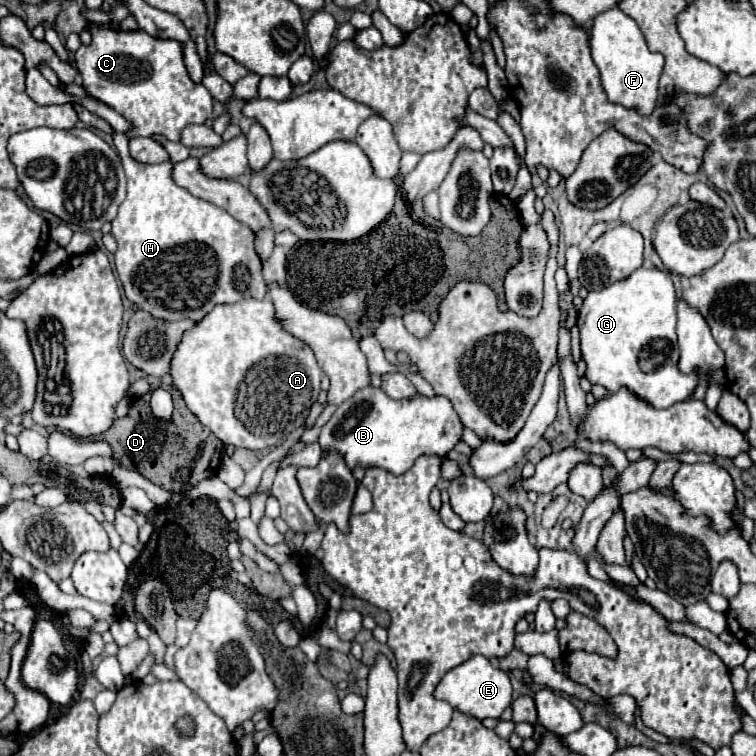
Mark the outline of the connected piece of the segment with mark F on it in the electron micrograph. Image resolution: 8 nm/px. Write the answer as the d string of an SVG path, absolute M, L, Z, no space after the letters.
M620 8L600 12L590 28L592 60L600 70L600 82L612 104L638 108L638 112L652 112L658 102L658 80L664 66L664 56L648 50L638 24Z

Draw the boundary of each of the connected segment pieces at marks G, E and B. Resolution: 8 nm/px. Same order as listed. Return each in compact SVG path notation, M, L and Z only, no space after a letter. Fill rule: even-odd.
M638 268L628 278L614 282L608 288L592 290L578 318L580 346L586 360L586 378L592 384L604 386L608 392L618 388L630 388L638 392L642 400L650 400L656 408L670 408L676 402L684 402L694 394L698 386L698 372L688 374L678 370L678 342L676 342L676 290L668 272ZM644 346L654 346L666 360L652 372L642 372L638 366Z
M472 656L460 666L452 668L438 684L436 688L436 698L446 700L452 708L476 716L480 720L484 718L500 718L500 714L510 706L512 702L512 684L510 678L504 670L494 668L490 660L484 656Z
M366 386L338 406L334 416L320 428L318 444L322 456L338 452L350 470L376 466L400 476L422 454L446 456L460 440L460 434L462 422L444 396L426 398L418 394L412 400L392 400L380 388Z

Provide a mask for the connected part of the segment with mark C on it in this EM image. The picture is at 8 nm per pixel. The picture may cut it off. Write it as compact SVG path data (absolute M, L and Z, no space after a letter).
M90 28L92 42L88 46L80 46L74 54L74 64L78 74L82 76L82 88L90 98L110 106L118 114L122 114L130 122L128 138L146 136L152 138L156 134L166 140L180 142L180 134L188 124L204 124L212 116L212 96L206 94L206 88L194 84L186 72L182 62L182 44L176 40L158 40L142 30L124 32L124 30L108 30L108 28Z

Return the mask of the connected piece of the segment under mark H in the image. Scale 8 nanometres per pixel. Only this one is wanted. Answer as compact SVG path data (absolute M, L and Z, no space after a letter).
M120 132L112 134L114 146L122 158L126 178L128 178L128 196L122 202L118 216L112 220L112 236L118 242L116 250L116 270L124 286L124 294L138 308L150 312L160 320L202 320L218 304L234 304L244 298L262 300L266 294L262 264L254 250L254 232L232 218L224 208L218 208L212 202L192 196L186 188L178 186L172 180L172 162L162 164L140 164L128 154L128 138Z

